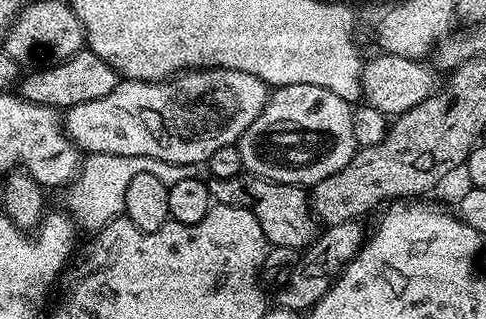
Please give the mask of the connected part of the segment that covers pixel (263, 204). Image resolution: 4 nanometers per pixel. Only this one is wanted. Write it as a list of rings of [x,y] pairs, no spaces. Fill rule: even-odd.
[[[245,171],[230,175],[228,179],[212,177],[207,182],[207,187],[215,204],[251,209],[254,219],[258,219],[266,235],[269,246],[296,251],[307,246],[317,236],[318,225],[310,212],[309,194],[299,185],[279,185],[276,181],[255,177],[253,173]]]

